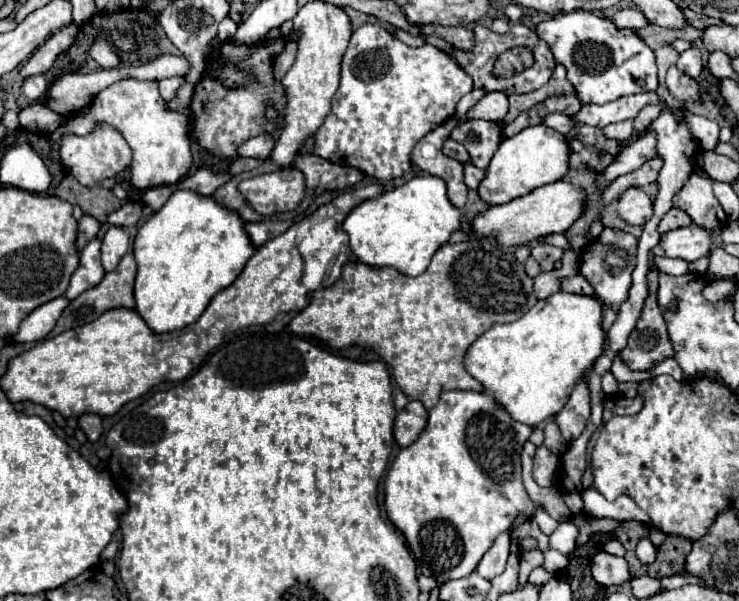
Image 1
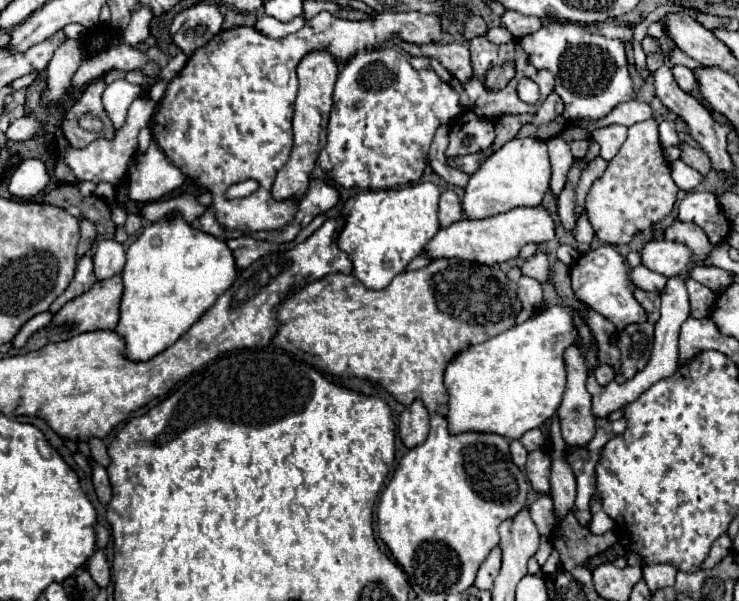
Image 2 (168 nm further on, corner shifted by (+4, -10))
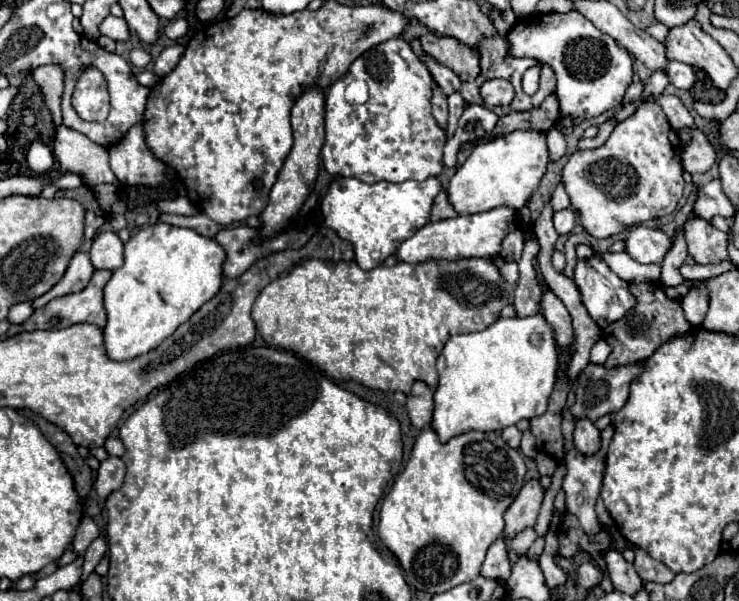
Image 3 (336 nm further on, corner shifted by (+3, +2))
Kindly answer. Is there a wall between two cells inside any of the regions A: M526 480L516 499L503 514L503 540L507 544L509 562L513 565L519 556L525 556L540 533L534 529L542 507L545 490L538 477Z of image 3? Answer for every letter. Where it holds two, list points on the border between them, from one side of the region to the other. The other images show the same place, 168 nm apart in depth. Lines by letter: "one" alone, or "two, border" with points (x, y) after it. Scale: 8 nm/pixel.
A: two, border (533, 527), (525, 527), (510, 541), (510, 546), (519, 555)

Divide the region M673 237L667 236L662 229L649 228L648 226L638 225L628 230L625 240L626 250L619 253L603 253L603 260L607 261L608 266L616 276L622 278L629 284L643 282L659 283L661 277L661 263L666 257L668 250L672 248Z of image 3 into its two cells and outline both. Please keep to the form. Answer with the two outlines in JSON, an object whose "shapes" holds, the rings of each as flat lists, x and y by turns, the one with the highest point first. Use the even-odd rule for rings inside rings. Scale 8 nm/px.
{"shapes":[[[638,225,628,230,625,240,626,253,630,254,634,260,642,264,659,264,666,257,668,250,672,248,673,237,667,236,662,229,649,228,648,226]],[[624,252,602,254,603,260,607,261,608,266,616,276,622,278,629,284,643,282,659,283,661,277,661,265,642,264,634,260,630,254]]]}

